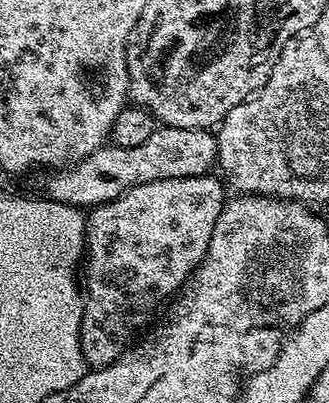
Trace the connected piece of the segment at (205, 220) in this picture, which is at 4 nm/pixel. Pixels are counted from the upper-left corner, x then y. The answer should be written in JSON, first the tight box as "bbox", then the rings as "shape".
{"bbox":[82,175,224,369],"shape":[[[214,175],[160,179],[156,183],[132,187],[114,201],[95,205],[89,210],[84,250],[86,281],[84,277],[82,354],[90,369],[103,369],[116,363],[116,359],[120,359],[120,355],[130,348],[135,338],[155,320],[153,317],[158,304],[162,300],[165,302],[173,298],[190,280],[208,251],[216,221],[220,219],[224,196],[222,197],[223,182],[219,181]]]}

